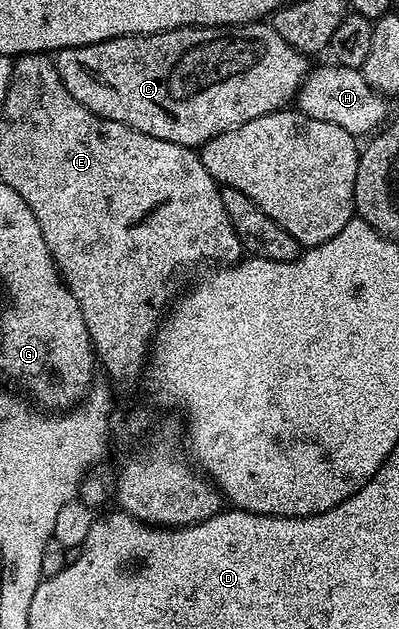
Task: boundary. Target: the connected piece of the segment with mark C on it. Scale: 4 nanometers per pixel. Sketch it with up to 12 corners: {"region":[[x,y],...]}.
{"region":[[270,23],[59,49],[88,111],[201,147],[287,108]]}

